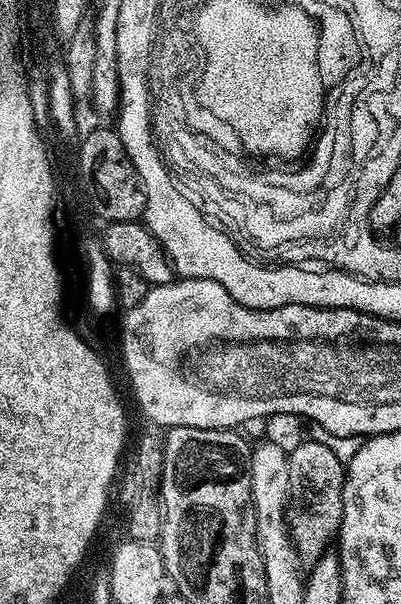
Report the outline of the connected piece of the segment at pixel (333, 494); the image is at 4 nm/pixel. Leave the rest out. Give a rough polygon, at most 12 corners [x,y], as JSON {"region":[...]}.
{"region":[[326,445],[289,456],[287,522],[312,565],[343,521],[346,468]]}

